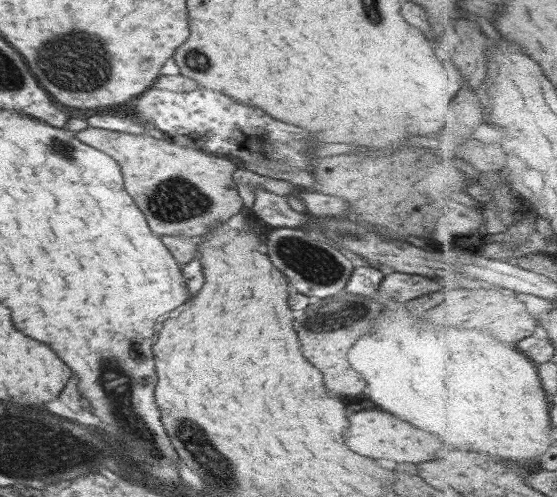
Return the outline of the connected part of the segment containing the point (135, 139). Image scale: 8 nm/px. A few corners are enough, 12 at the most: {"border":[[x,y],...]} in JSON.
{"border":[[75,132],[116,160],[157,236],[244,212],[227,159],[167,137]]}

